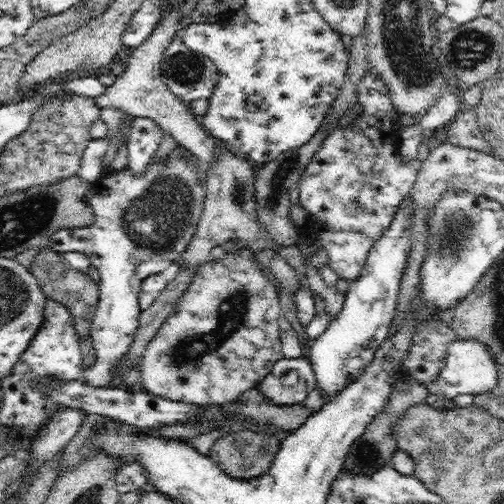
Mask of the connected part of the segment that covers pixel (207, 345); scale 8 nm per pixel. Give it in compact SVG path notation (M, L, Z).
M237 245L239 247L237 253L226 253L224 258L218 260L213 258L210 262L205 263L202 268L196 270L194 278L190 286L185 290L183 298L180 298L179 302L176 303L176 310L162 324L162 328L158 330L156 336L152 338L152 341L145 349L141 365L138 366L140 368L140 378L142 379L140 389L168 400L184 402L186 404L198 406L225 405L226 403L235 401L245 390L262 383L264 378L272 373L273 367L284 358L281 351L282 344L278 324L278 320L281 317L280 295L276 292L276 287L274 287L272 281L262 273L258 261L254 259L255 252L248 249L248 247Z

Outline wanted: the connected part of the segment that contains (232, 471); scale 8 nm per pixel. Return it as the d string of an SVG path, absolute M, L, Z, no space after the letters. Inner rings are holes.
M231 431L214 442L208 456L232 478L258 478L272 466L281 442L272 434Z

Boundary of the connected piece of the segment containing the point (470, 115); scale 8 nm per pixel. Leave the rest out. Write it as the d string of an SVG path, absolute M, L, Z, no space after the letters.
M463 108L458 110L456 115L450 129L447 131L446 142L454 146L467 147L494 155L491 154L491 148L477 125L475 110Z

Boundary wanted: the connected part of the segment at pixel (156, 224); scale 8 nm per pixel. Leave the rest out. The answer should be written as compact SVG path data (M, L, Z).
M176 148L170 154L168 162L157 162L154 156L144 174L134 174L128 169L108 172L91 183L86 201L94 213L92 226L56 230L54 234L50 234L49 248L61 254L80 251L90 259L91 265L99 270L100 300L89 330L97 360L95 366L84 369L82 377L85 377L86 385L102 388L117 384L121 360L130 349L137 334L141 316L138 297L143 280L151 274L161 273L183 258L196 232L205 203L205 195L204 186L201 186L195 171L195 162L187 160L185 152L179 152Z

